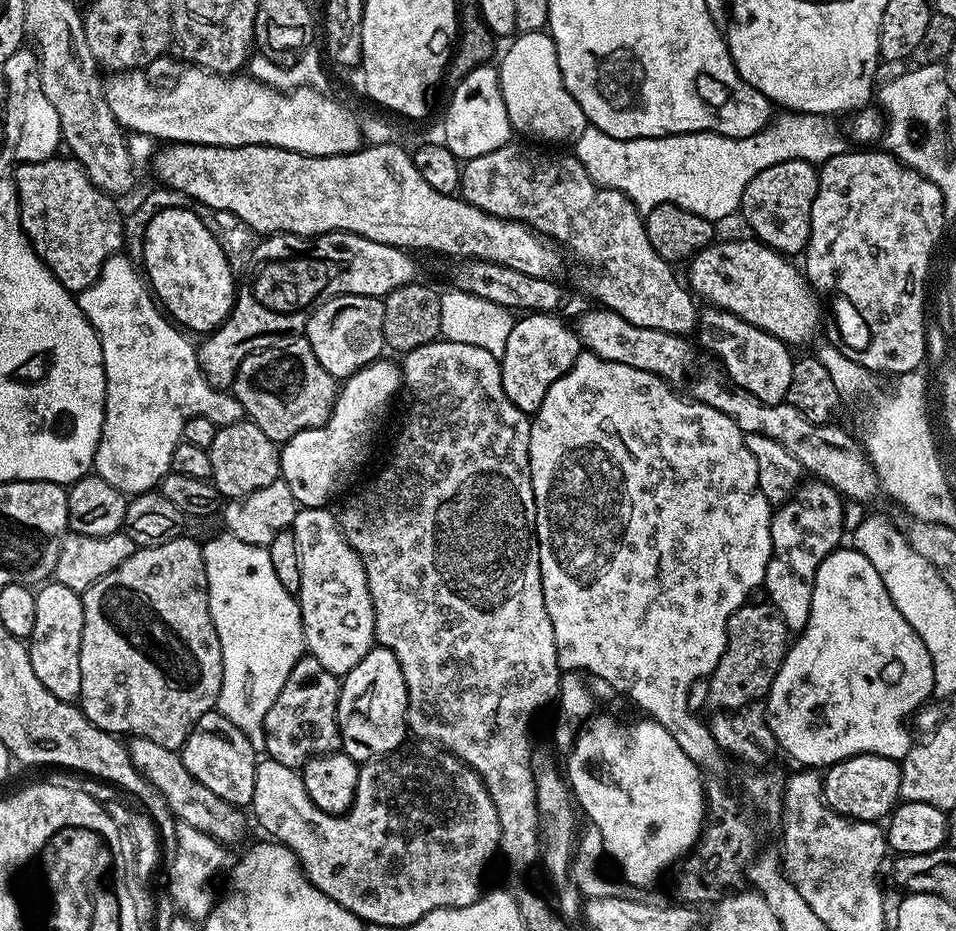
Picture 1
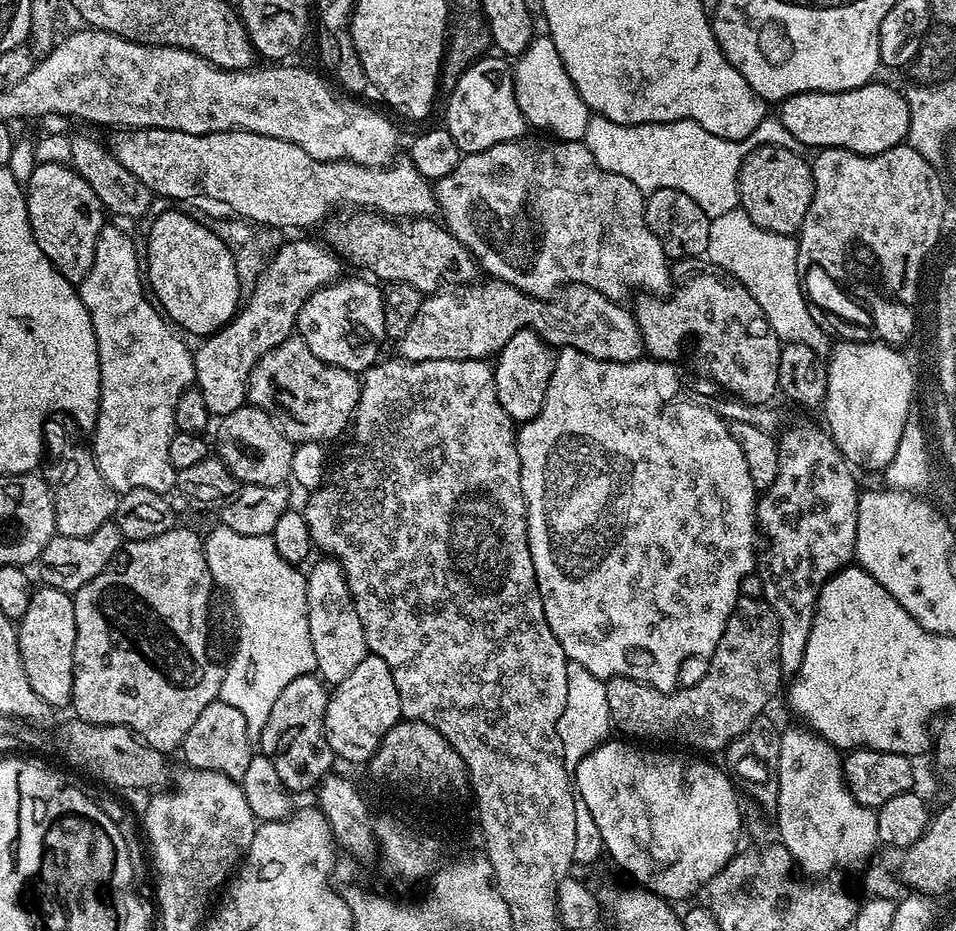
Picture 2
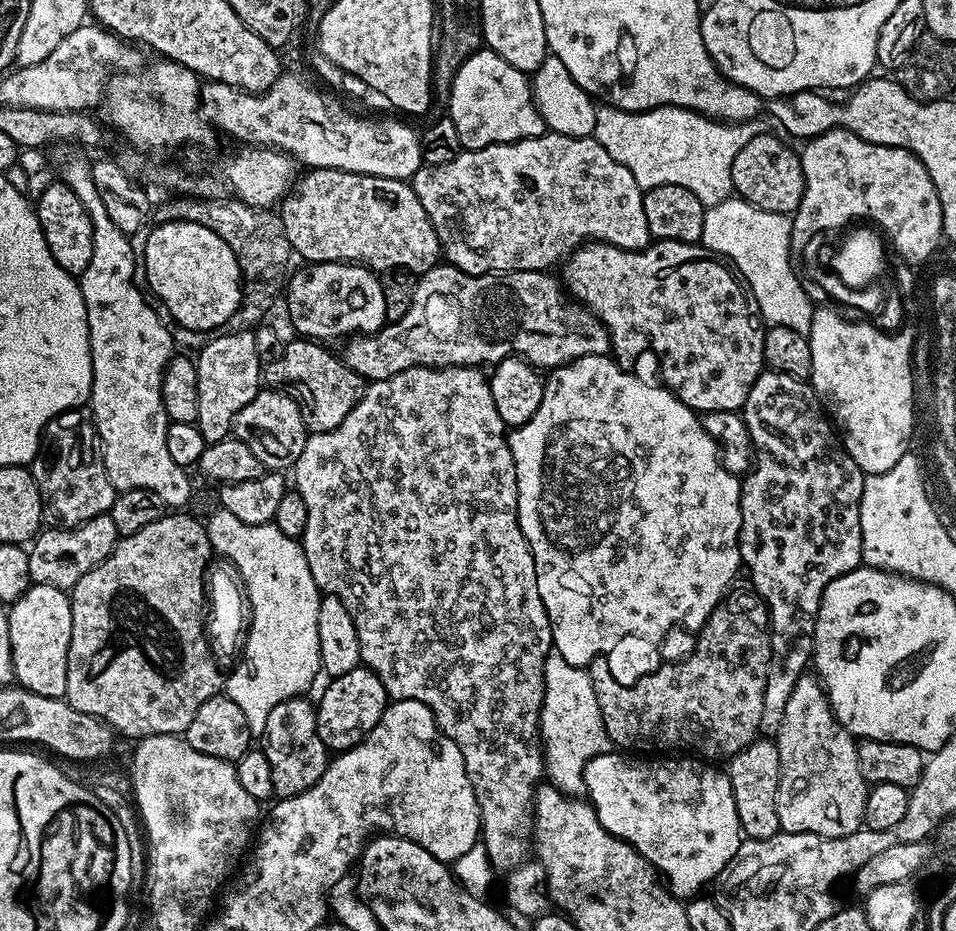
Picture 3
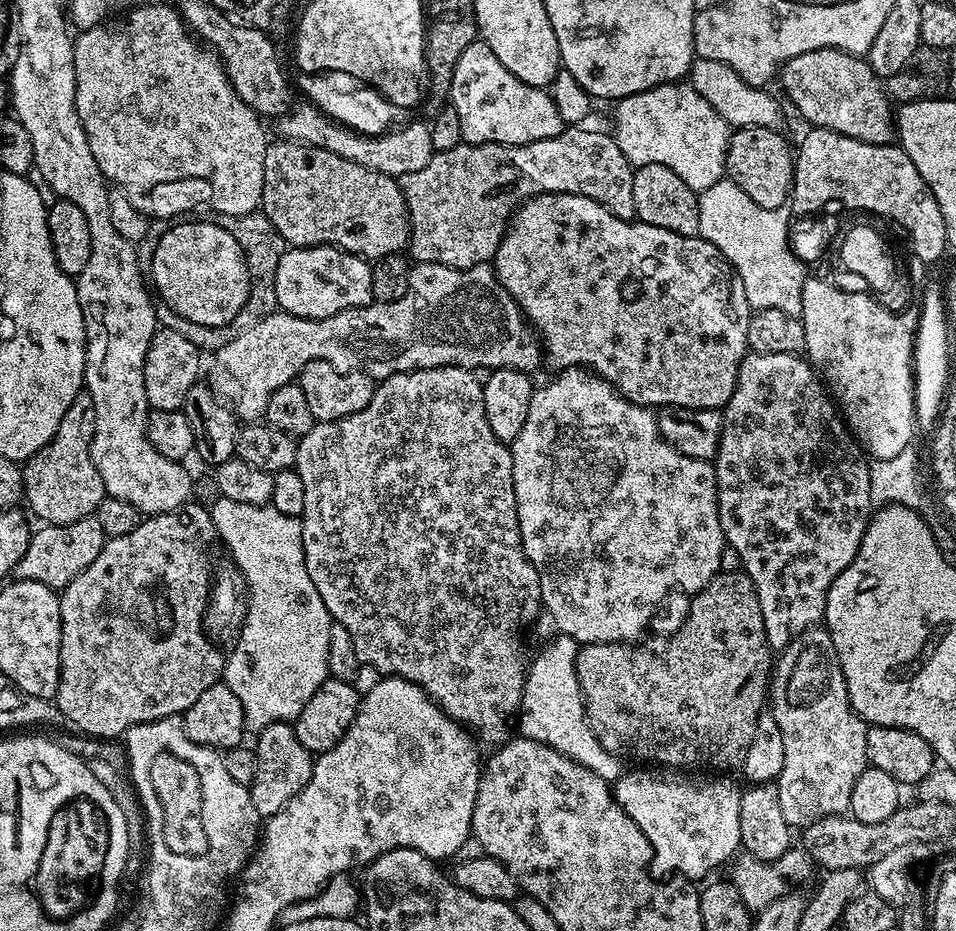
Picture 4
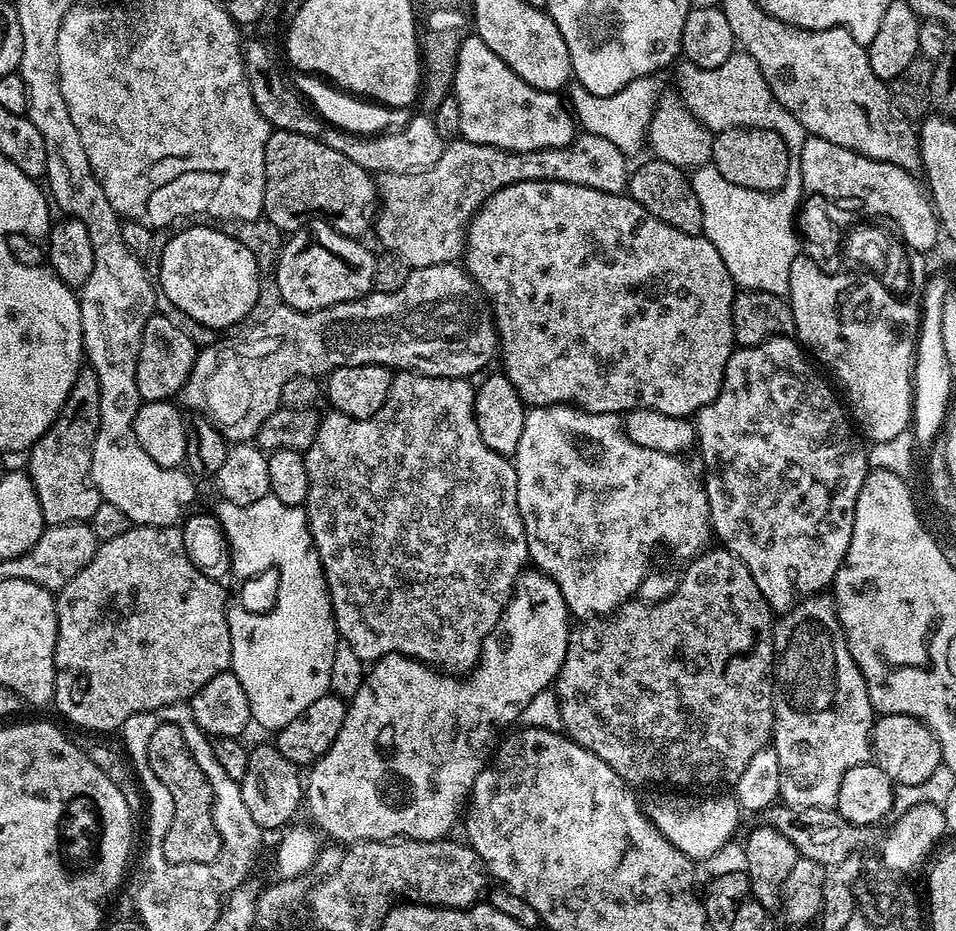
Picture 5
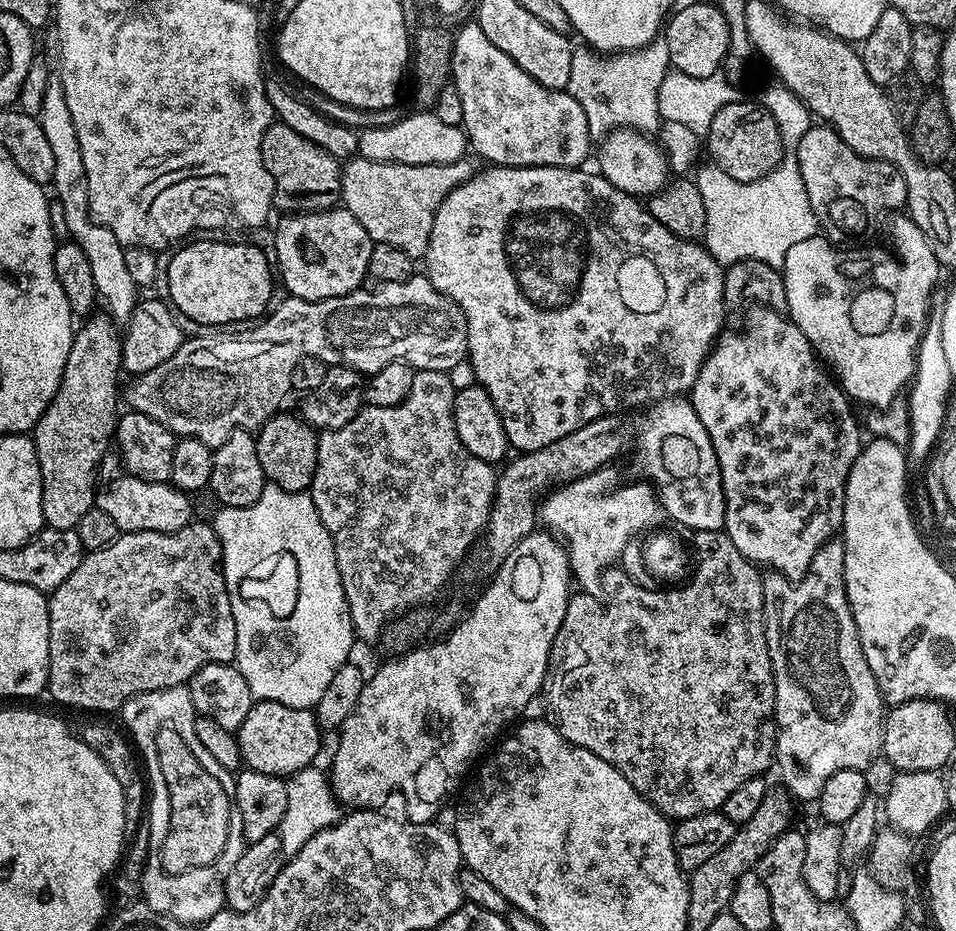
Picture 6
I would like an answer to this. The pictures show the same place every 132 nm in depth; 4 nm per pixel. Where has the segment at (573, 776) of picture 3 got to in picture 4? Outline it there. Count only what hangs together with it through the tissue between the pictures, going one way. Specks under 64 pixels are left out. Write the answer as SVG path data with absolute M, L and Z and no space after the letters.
M557 633L553 637L533 662L531 659L529 663L522 702L516 718L516 726L520 728L519 735L525 740L542 742L598 773L603 780L614 782L620 778L624 768L620 766L621 759L602 746L585 718L576 664L580 645L564 633Z

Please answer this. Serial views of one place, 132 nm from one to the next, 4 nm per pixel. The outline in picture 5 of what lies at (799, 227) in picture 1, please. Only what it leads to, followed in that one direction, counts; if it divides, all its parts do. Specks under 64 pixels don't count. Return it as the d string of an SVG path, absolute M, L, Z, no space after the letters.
M730 128L717 132L712 145L712 160L726 182L759 192L776 192L786 182L788 152L786 143L773 130Z

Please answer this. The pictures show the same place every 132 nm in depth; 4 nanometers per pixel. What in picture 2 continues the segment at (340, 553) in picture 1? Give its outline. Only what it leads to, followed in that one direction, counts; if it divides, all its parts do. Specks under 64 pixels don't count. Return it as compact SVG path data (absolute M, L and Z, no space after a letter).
M320 558L320 561L318 561L312 569L307 569L306 579L308 582L308 621L310 622L310 642L314 646L316 672L318 673L320 679L324 681L325 685L335 686L342 683L343 680L346 679L351 672L353 672L354 666L358 666L358 662L362 662L364 659L366 659L366 657L370 655L368 651L368 643L366 642L366 638L364 637L364 631L362 630L362 622L360 621L360 619L358 618L358 614L356 613L356 604L352 600L352 595L350 594L350 590L348 589L348 583L346 582L344 572L341 570L338 561L331 558Z

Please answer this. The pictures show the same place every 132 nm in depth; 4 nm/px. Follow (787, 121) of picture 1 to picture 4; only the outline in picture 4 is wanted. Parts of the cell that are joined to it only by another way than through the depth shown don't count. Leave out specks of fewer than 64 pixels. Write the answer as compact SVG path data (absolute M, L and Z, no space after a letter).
M661 86L639 96L622 98L618 101L620 113L616 116L615 135L633 169L651 164L670 166L690 190L699 194L725 179L730 127L698 90L691 86L680 87L684 86Z

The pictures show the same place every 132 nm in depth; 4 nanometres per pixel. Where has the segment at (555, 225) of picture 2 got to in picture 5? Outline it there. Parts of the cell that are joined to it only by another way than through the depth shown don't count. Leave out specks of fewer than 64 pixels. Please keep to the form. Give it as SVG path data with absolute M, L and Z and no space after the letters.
M589 132L577 135L565 148L529 152L507 152L457 138L445 147L432 168L410 174L381 172L375 177L378 207L374 236L376 232L385 253L402 258L409 269L451 264L463 257L468 223L498 190L518 182L553 180L623 193L630 175L628 160L614 142Z

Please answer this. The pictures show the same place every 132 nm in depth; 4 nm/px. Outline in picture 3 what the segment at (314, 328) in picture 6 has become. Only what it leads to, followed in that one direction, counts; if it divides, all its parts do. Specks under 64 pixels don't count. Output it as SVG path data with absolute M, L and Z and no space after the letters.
M447 262L437 263L435 268L431 268L429 272L423 273L419 277L420 281L415 281L412 289L412 305L410 310L406 310L406 314L400 320L394 320L385 323L384 327L371 334L356 334L347 341L348 344L342 351L342 359L344 363L349 364L354 371L364 377L365 381L385 380L399 372L405 372L411 368L451 368L453 366L480 366L483 360L488 366L495 366L507 356L515 355L525 359L533 368L537 370L551 370L561 368L564 364L569 364L571 360L577 360L583 356L607 356L609 355L612 343L608 337L608 331L604 329L604 324L587 308L570 302L566 295L565 289L562 287L561 281L556 280L547 271L542 272L488 272L484 276L475 276L474 274L466 274L462 270L452 267Z

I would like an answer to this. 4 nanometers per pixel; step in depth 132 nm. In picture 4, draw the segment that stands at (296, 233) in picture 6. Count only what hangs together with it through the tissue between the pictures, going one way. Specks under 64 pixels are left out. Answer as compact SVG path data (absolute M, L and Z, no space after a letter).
M319 244L313 248L289 247L278 262L278 308L307 320L330 318L342 310L362 308L373 303L372 270L369 261L341 248Z

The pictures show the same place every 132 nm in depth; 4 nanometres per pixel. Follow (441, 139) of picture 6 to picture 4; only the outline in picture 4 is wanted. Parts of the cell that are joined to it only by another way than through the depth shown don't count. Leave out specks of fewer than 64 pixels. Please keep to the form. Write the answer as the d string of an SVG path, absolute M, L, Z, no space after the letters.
M308 102L302 104L301 108L293 107L291 111L275 121L276 128L280 131L277 133L283 139L295 141L297 144L318 146L322 150L330 150L342 158L350 158L350 162L358 162L358 166L366 166L375 172L397 178L402 174L414 174L414 170L422 170L422 166L426 166L426 162L430 162L433 150L430 142L430 127L427 123L405 123L383 135L367 136L337 123Z

